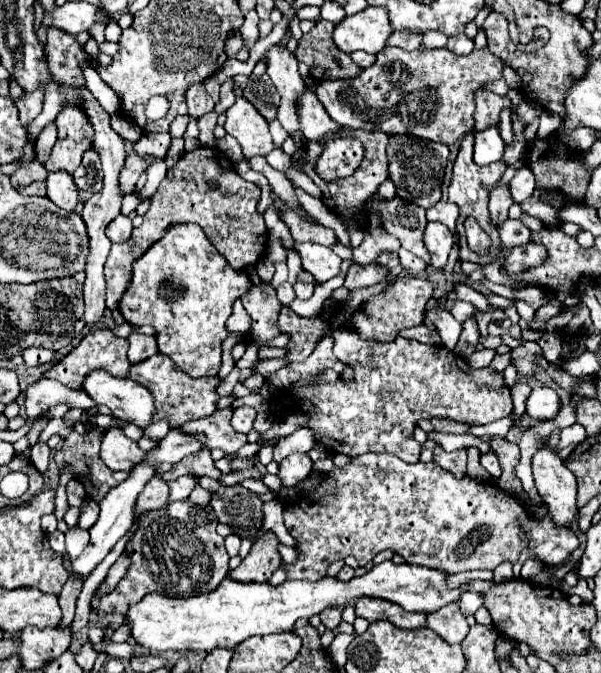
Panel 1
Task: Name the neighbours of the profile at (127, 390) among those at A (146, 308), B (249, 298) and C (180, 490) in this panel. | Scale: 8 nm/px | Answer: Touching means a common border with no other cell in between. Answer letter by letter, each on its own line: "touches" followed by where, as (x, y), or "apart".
A: apart
B: apart
C: apart

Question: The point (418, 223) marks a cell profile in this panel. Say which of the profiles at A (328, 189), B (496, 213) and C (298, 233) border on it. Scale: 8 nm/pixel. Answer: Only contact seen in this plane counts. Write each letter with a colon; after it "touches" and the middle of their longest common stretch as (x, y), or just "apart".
A: touches (366, 203)
B: apart
C: apart

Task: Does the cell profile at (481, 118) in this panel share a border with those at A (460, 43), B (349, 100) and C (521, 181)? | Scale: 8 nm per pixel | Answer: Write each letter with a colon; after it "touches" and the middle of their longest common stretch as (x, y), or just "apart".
A: apart
B: touches (474, 106)
C: apart

